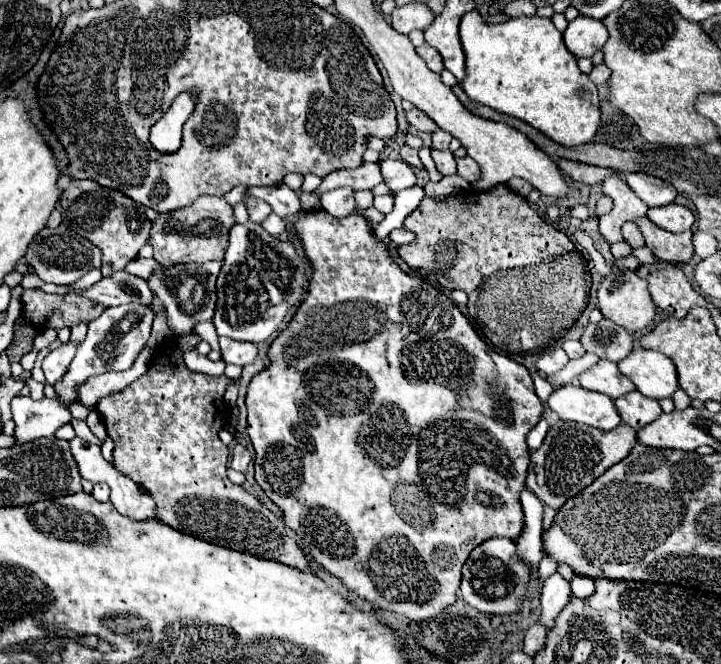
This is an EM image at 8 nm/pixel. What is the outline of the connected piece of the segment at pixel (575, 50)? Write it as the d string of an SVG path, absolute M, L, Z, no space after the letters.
M577 16L563 32L563 42L575 58L591 58L607 42L607 30L599 20Z

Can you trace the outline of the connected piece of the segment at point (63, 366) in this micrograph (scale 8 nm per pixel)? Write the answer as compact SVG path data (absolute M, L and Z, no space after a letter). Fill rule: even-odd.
M61 344L61 346L57 346L55 350L51 350L43 358L41 368L43 368L45 378L47 378L49 384L55 384L57 380L63 378L63 374L67 372L67 368L69 368L75 352L77 352L77 346L73 346L73 344Z

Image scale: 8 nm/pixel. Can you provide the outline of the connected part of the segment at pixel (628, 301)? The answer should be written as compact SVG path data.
M617 270L617 272L609 272L603 278L603 284L597 292L597 300L599 300L599 310L605 318L609 318L611 322L619 324L621 328L625 328L627 332L637 332L647 328L653 318L655 318L655 304L647 292L645 280L641 280L635 272L631 270Z

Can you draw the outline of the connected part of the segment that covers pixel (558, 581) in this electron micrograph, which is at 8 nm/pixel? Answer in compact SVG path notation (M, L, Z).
M555 572L547 578L541 594L541 616L539 622L545 626L545 630L551 630L555 626L555 618L569 602L569 584L567 580Z

